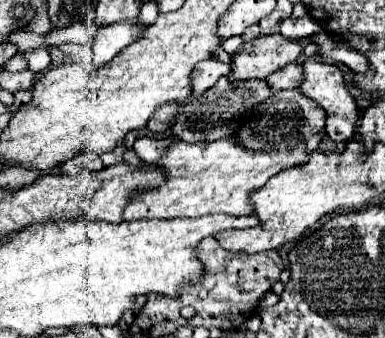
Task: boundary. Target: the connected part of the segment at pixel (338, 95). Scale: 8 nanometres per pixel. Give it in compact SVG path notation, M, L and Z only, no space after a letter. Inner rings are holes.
M309 58L307 62L303 62L303 72L305 72L305 80L303 80L299 90L303 94L307 94L309 98L313 98L325 110L325 114L327 114L325 130L327 130L329 138L335 140L335 142L347 142L349 138L353 138L357 134L359 108L357 108L355 98L347 90L347 82L345 82L345 76L339 70L339 66L323 64L323 62L317 62L317 60Z

